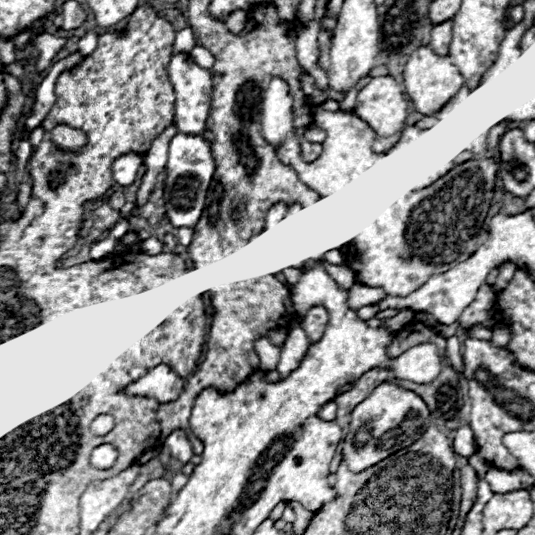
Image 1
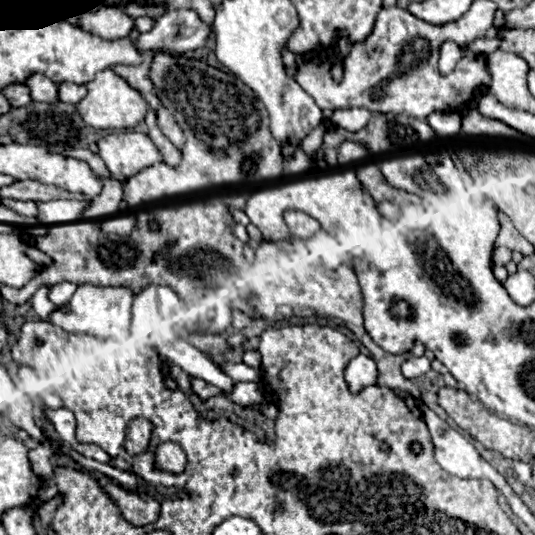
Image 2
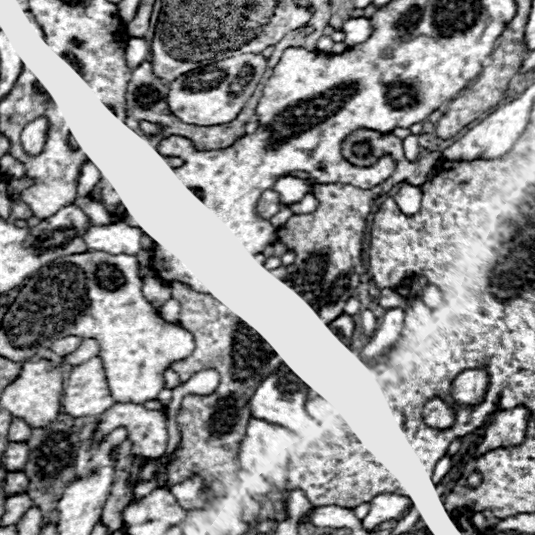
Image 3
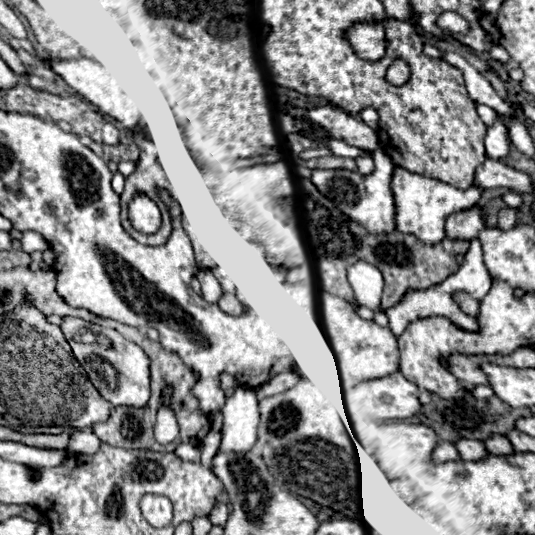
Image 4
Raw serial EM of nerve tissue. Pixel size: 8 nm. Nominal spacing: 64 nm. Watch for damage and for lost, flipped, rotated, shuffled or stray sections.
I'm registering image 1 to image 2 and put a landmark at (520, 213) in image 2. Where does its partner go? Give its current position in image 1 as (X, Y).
(323, 525)

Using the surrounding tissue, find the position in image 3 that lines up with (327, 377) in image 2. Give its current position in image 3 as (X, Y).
(409, 237)

